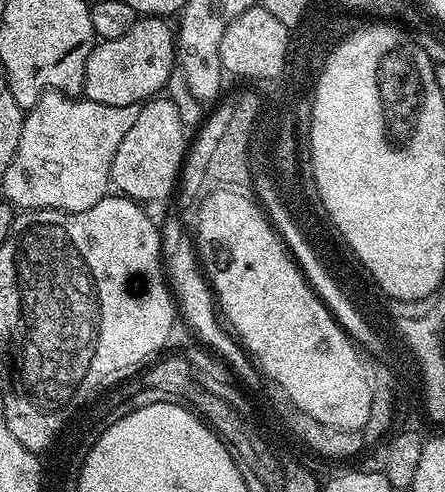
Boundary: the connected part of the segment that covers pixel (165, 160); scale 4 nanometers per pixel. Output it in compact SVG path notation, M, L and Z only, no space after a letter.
M156 96L139 106L133 128L125 132L125 140L121 140L117 156L113 156L111 186L119 189L116 191L122 197L131 198L140 204L159 202L174 192L175 182L177 186L189 154L188 127L183 125L177 104L170 97L163 97Z

